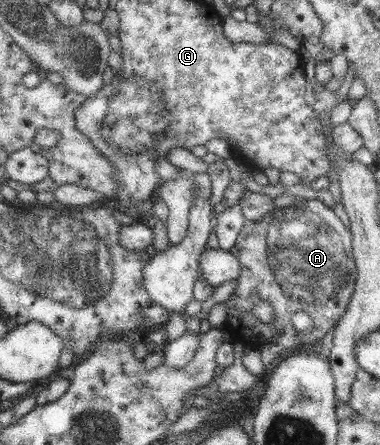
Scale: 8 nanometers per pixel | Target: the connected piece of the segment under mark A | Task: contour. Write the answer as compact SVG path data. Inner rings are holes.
M300 200L270 210L270 214L258 223L245 220L229 251L238 257L241 271L234 290L225 301L226 318L222 329L231 344L240 342L244 348L258 351L264 370L276 359L283 360L302 347L311 347L312 341L320 339L335 325L354 293L358 268L353 252L353 234L346 229L346 225L342 225L342 217L334 213L330 204L326 205L326 200ZM260 301L265 301L273 309L270 324L262 323L251 314L251 309Z

